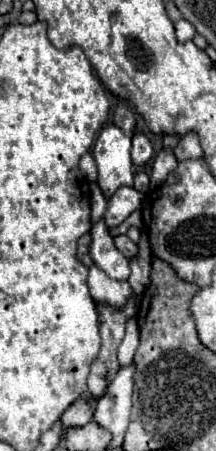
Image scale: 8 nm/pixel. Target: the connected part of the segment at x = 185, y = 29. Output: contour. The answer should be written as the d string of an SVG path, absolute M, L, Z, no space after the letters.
M177 20L177 22L175 22L175 34L177 34L177 40L183 44L183 42L193 40L195 28L193 28L193 24L187 22L187 20Z

